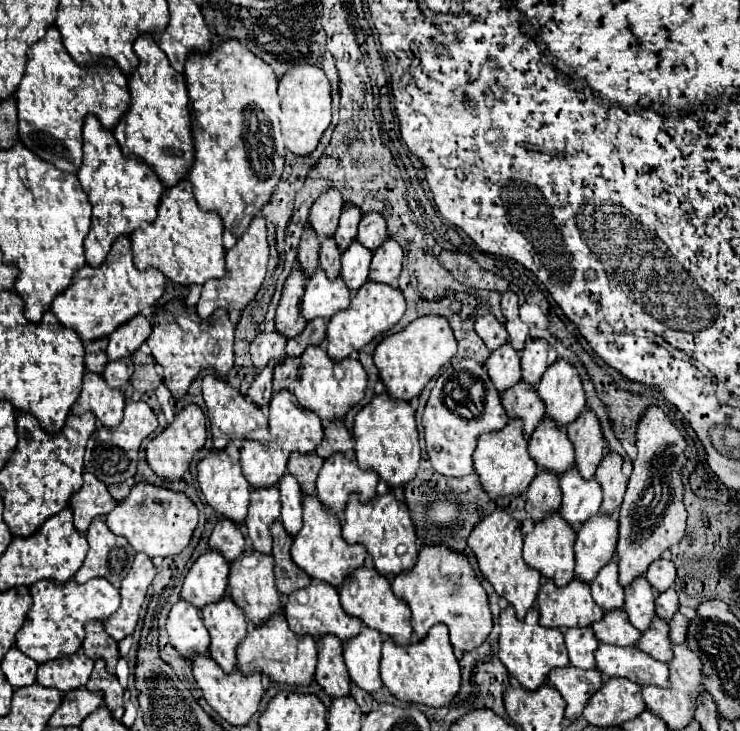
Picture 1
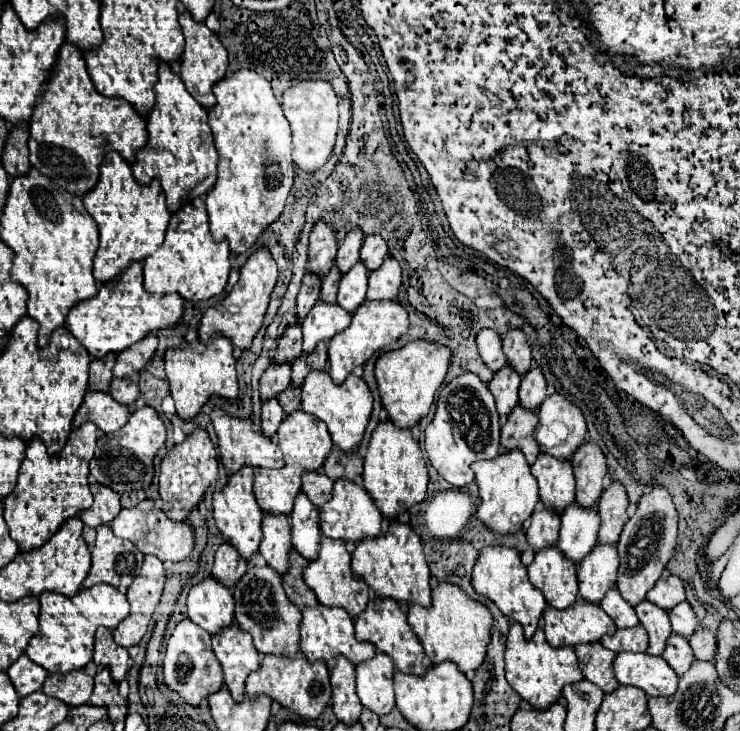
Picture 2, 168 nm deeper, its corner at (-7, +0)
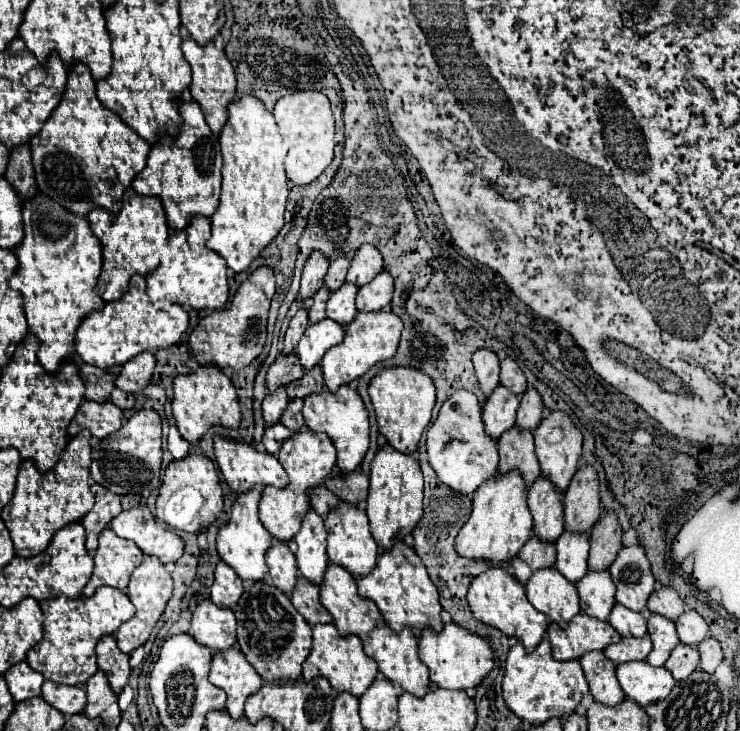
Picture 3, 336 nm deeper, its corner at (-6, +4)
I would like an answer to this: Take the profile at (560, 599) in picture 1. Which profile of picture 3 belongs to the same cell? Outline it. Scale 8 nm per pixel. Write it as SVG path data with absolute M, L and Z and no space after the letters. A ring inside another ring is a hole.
M584 612L576 614L576 618L572 618L572 622L568 622L566 628L560 628L556 622L552 622L548 626L548 640L552 644L552 656L556 660L578 660L580 656L584 656L586 652L592 650L604 650L604 646L618 642L622 636L610 626L610 622L602 622L598 618L592 618Z

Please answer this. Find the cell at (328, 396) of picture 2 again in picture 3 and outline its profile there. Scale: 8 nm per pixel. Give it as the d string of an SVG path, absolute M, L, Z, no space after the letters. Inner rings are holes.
M344 384L338 388L338 392L322 390L320 394L310 394L304 398L304 408L302 408L304 420L312 430L326 432L338 450L338 468L342 472L356 470L356 466L362 462L366 450L368 450L368 438L370 438L370 418L368 410L358 394L358 390L350 384Z

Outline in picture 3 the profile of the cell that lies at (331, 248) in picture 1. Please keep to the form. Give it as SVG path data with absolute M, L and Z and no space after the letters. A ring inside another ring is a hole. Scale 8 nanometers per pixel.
M322 286L314 298L312 298L312 304L310 304L310 310L308 310L308 318L310 322L318 322L322 318L326 318L326 300L330 296L330 288L328 286Z

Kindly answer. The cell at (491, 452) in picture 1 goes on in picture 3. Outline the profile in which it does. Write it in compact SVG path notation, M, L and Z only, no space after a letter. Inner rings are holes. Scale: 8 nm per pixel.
M510 470L508 474L496 472L494 478L488 478L474 492L472 514L456 536L456 552L466 558L484 558L494 564L506 562L518 554L520 546L532 534L532 526L532 514L526 502L526 482L522 474L518 470Z

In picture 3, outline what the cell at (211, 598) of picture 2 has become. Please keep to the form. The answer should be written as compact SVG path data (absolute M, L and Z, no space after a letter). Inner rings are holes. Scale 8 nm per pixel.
M210 598L198 602L192 612L190 634L212 652L230 648L236 642L234 610L216 606Z

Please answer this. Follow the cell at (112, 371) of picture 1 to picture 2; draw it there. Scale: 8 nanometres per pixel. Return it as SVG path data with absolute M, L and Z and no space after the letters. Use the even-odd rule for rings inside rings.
M115 378L111 382L111 396L121 404L131 406L135 402L135 398L139 396L139 388L133 380L117 380Z

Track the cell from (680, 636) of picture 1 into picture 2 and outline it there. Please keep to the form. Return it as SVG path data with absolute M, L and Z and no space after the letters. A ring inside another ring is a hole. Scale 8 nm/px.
M699 628L691 636L689 644L691 644L697 660L713 660L713 654L717 654L717 638L703 628Z

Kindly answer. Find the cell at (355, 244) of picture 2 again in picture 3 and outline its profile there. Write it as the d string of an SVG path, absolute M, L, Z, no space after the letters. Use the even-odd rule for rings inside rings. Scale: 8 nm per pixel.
M338 256L330 262L330 268L328 268L328 274L324 278L324 284L330 286L330 290L338 290L348 274L348 266L350 266L350 258L348 256Z

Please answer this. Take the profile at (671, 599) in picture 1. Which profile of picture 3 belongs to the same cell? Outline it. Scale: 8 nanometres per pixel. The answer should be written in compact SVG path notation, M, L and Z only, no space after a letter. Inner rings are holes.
M686 610L678 620L676 620L676 630L680 642L688 646L696 646L704 638L708 638L708 624L696 610Z

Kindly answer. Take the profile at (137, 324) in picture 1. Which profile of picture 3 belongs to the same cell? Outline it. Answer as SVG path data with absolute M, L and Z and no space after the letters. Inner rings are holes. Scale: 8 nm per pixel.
M144 352L138 354L136 358L132 358L130 362L126 362L116 378L116 388L124 390L124 392L142 392L144 386L150 382L152 372L156 366L156 358L152 352Z

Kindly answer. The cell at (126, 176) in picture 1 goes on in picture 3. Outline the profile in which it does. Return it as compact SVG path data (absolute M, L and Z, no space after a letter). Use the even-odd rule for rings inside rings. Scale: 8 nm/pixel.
M128 188L128 206L122 206L118 214L96 206L88 214L88 222L92 224L94 236L102 242L102 274L96 284L96 292L106 302L112 302L114 298L120 298L120 294L124 294L132 274L146 276L158 266L158 250L166 244L170 230L166 212L158 196L140 196L132 188Z

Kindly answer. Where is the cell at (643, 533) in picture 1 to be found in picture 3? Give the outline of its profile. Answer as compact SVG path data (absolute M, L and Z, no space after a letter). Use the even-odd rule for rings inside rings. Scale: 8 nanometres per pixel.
M640 542L622 546L608 570L616 584L616 602L630 610L642 612L654 590L654 576L644 546Z

